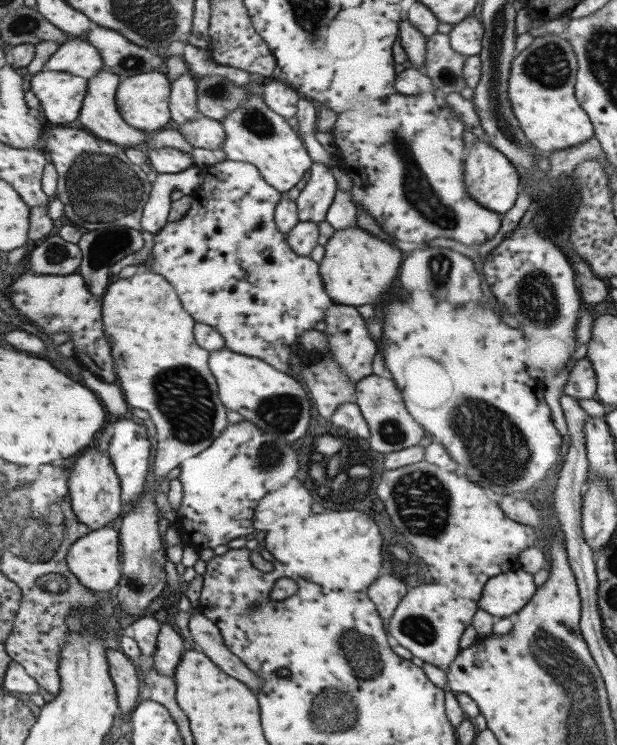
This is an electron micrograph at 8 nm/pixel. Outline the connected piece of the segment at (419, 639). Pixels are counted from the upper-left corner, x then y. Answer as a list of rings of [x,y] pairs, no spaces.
[[[439,582],[412,588],[401,599],[400,606],[389,623],[389,633],[395,644],[407,648],[425,663],[430,662],[447,672],[459,656],[459,642],[465,630],[472,625],[479,610],[476,600],[459,594],[457,590]]]

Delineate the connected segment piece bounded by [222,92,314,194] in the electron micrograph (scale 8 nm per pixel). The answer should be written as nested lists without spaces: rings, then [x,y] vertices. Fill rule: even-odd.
[[[251,92],[248,99],[245,99],[239,108],[230,112],[222,123],[226,132],[223,150],[226,159],[257,165],[265,180],[283,194],[295,188],[307,170],[311,172],[314,161],[299,131],[289,126],[284,116],[269,108],[263,96]]]

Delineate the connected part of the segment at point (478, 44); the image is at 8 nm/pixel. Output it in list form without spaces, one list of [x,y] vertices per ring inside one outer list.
[[[471,16],[455,24],[450,33],[452,48],[465,57],[480,56],[483,50],[485,30],[480,18]]]

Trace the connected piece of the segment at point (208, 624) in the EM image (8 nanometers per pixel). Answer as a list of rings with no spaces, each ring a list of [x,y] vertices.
[[[197,611],[191,615],[188,628],[190,635],[207,656],[211,656],[225,672],[241,682],[249,684],[251,688],[259,688],[261,680],[253,674],[253,671],[239,658],[233,654],[226,645],[219,626],[207,615]]]

